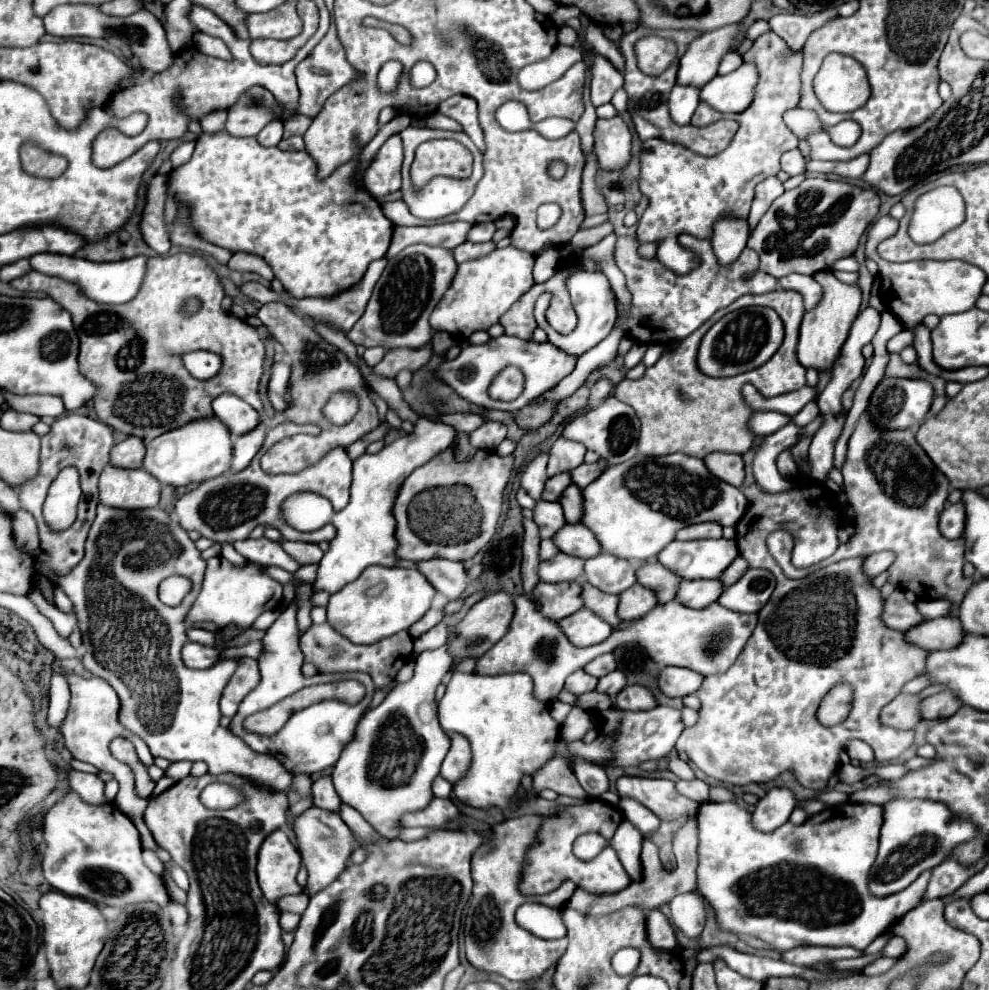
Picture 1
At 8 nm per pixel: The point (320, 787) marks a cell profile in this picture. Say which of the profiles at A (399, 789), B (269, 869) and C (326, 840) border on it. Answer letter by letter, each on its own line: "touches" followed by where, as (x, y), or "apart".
A: touches (334, 789)
B: apart
C: touches (326, 809)

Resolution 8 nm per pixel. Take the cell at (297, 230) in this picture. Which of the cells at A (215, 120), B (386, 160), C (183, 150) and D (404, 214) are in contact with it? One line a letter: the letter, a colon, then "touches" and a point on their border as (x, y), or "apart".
A: touches (213, 131)
B: touches (363, 185)
C: touches (189, 156)
D: touches (386, 215)

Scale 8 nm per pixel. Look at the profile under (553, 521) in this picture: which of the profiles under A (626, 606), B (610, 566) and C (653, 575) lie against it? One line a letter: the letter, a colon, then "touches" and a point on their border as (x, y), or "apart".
A: apart
B: apart
C: apart

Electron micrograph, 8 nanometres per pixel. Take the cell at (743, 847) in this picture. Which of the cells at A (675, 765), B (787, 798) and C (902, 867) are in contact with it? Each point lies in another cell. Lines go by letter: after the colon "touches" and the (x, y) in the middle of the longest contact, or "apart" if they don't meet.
A: apart
B: touches (761, 830)
C: touches (874, 861)

